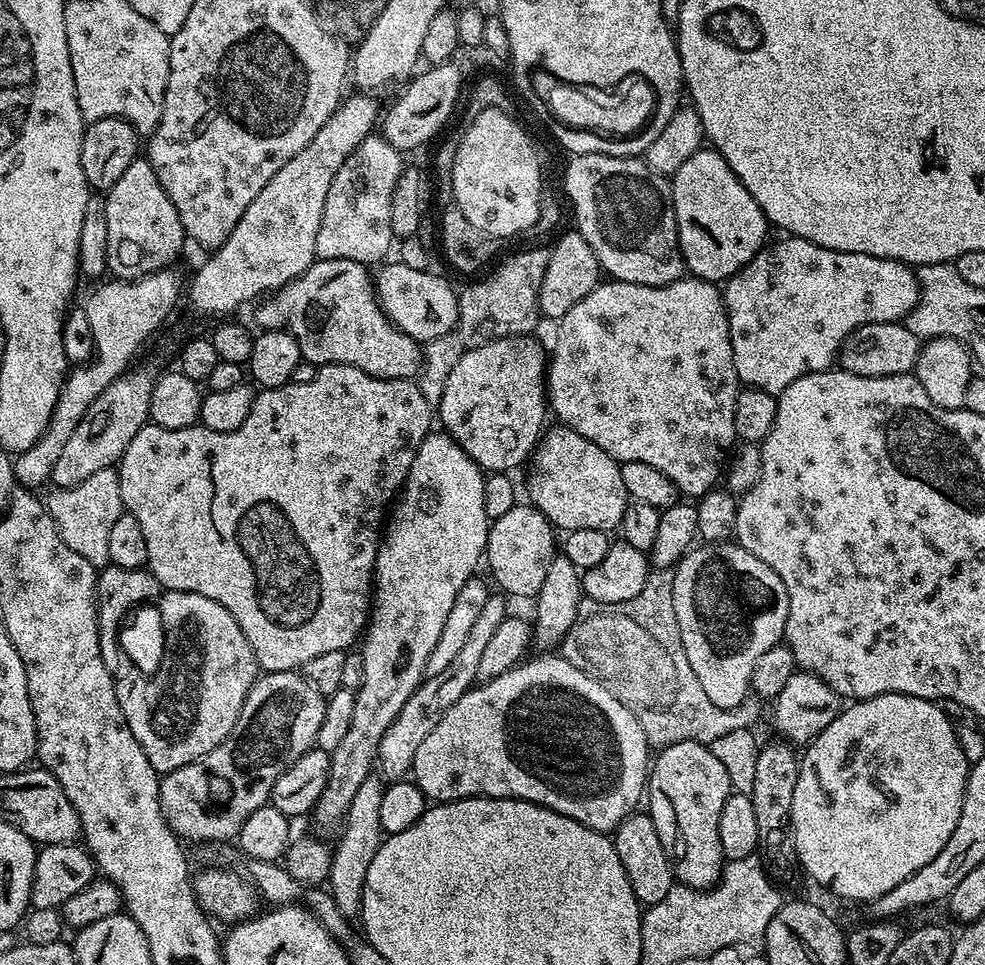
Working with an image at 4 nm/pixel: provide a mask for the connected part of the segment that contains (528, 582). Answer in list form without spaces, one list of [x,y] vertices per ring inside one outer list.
[[[517,502],[514,510],[491,521],[488,530],[486,568],[492,571],[501,593],[535,598],[549,573],[550,564],[558,555],[558,536],[552,523],[528,502]]]

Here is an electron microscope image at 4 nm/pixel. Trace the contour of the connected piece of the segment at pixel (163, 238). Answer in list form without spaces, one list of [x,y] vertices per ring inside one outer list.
[[[137,158],[126,166],[122,178],[107,189],[104,201],[106,210],[106,258],[108,272],[117,280],[137,280],[155,272],[171,269],[186,245],[182,218],[174,210],[174,202],[166,198],[154,166],[147,158]]]

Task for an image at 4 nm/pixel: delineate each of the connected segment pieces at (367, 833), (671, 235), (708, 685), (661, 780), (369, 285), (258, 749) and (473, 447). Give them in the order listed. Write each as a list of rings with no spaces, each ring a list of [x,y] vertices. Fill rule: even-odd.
[[[376,774],[368,776],[366,782],[362,782],[361,788],[354,793],[354,798],[350,801],[348,812],[339,829],[340,841],[331,849],[332,864],[329,866],[326,887],[332,893],[334,902],[338,904],[338,910],[349,918],[360,915],[366,870],[370,870],[370,862],[374,862],[374,854],[378,854],[382,843],[382,822],[378,822],[378,814],[385,787],[385,781]]]
[[[586,154],[585,156],[573,155],[568,164],[568,169],[564,172],[564,188],[568,191],[568,200],[572,203],[572,212],[576,215],[575,227],[590,242],[594,254],[598,258],[601,269],[611,279],[622,282],[634,282],[635,284],[645,284],[646,286],[666,286],[685,275],[684,256],[680,253],[680,243],[678,242],[678,230],[676,229],[676,215],[672,205],[672,185],[669,177],[657,176],[650,170],[647,159],[634,156],[607,156],[606,154]]]
[[[735,542],[701,543],[681,558],[674,571],[674,614],[678,614],[686,662],[690,662],[690,670],[694,670],[714,706],[736,708],[750,694],[758,658],[781,643],[788,617],[786,586],[782,586],[782,578],[762,558]]]
[[[687,740],[661,747],[659,752],[660,757],[651,761],[648,773],[646,811],[652,817],[654,830],[658,830],[658,838],[662,838],[662,850],[666,850],[668,861],[672,863],[673,877],[688,888],[711,890],[723,875],[726,863],[722,841],[718,838],[718,820],[722,818],[726,798],[733,793],[730,774],[726,774],[726,766],[714,758],[707,744]]]
[[[317,259],[298,279],[290,281],[279,292],[261,299],[255,308],[255,327],[265,332],[289,332],[298,342],[301,357],[307,363],[309,360],[312,366],[349,364],[383,380],[411,380],[419,373],[421,345],[388,321],[388,315],[380,308],[380,301],[376,298],[374,276],[367,264],[353,260]]]
[[[296,670],[269,672],[257,678],[246,694],[246,702],[228,739],[201,760],[163,773],[160,812],[168,827],[184,842],[235,841],[246,818],[269,803],[272,787],[280,775],[316,747],[325,699]]]
[[[531,335],[503,336],[501,340],[486,342],[486,346],[469,348],[458,358],[446,390],[438,405],[438,420],[443,431],[466,450],[466,454],[485,473],[511,473],[520,463],[531,457],[542,439],[544,412],[546,416],[546,352]]]

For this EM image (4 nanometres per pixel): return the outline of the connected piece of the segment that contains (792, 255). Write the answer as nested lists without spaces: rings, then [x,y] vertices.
[[[801,236],[784,239],[788,240],[780,240],[777,244],[769,243],[761,248],[759,254],[746,267],[741,268],[736,275],[728,277],[722,288],[724,309],[728,315],[728,325],[730,326],[730,346],[734,350],[734,370],[740,377],[740,383],[749,389],[773,394],[784,392],[786,386],[790,386],[790,382],[794,382],[806,374],[829,371],[837,363],[844,341],[851,336],[855,328],[861,328],[867,324],[877,324],[878,322],[895,324],[903,321],[908,312],[914,310],[914,306],[920,297],[920,284],[916,281],[915,271],[909,265],[903,264],[901,260],[887,260],[861,252],[835,252],[829,248],[818,246],[809,240],[803,240]]]

